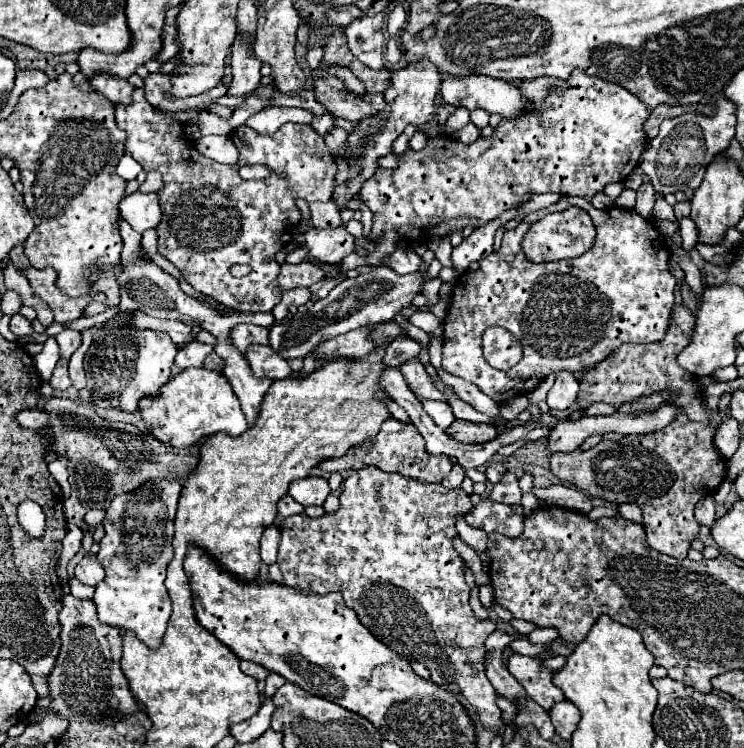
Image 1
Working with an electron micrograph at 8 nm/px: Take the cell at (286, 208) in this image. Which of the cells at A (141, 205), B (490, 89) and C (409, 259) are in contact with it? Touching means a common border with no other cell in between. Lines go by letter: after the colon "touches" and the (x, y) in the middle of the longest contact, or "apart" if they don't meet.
A: touches (160, 209)
B: apart
C: apart

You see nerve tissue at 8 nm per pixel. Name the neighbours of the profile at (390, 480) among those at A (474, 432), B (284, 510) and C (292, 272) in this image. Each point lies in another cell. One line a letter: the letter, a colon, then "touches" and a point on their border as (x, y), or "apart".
A: apart
B: touches (290, 515)
C: apart

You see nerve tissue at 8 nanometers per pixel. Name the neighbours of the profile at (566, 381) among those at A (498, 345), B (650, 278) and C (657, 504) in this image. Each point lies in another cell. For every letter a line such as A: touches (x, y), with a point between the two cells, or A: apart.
A: apart
B: touches (564, 370)
C: touches (578, 390)

